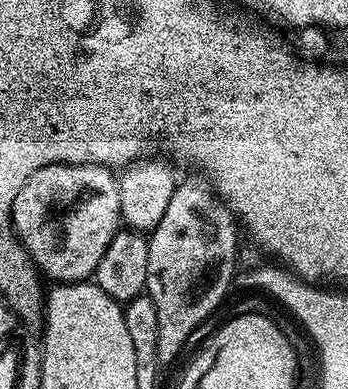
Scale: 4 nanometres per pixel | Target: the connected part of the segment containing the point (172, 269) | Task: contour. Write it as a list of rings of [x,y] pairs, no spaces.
[[[192,174],[192,177],[175,185],[163,219],[149,233],[147,242],[148,267],[146,293],[156,305],[156,352],[159,365],[175,360],[192,332],[219,306],[225,298],[236,270],[238,252],[238,224],[235,215],[214,193],[209,181]]]

